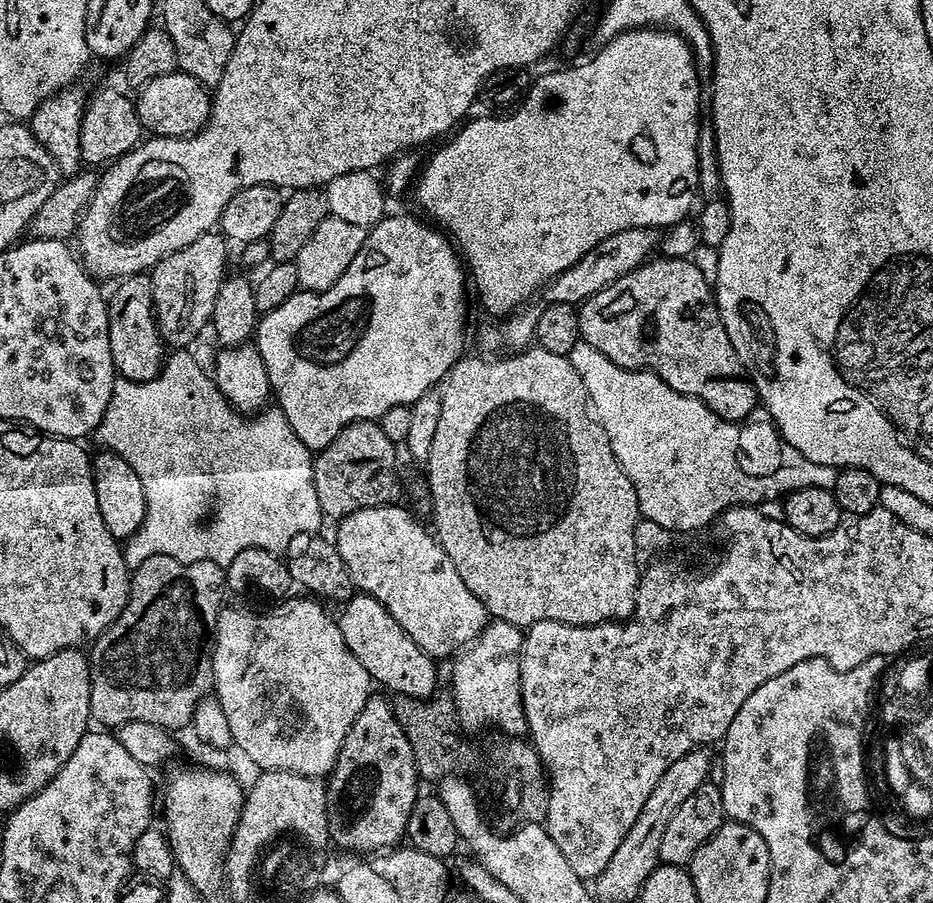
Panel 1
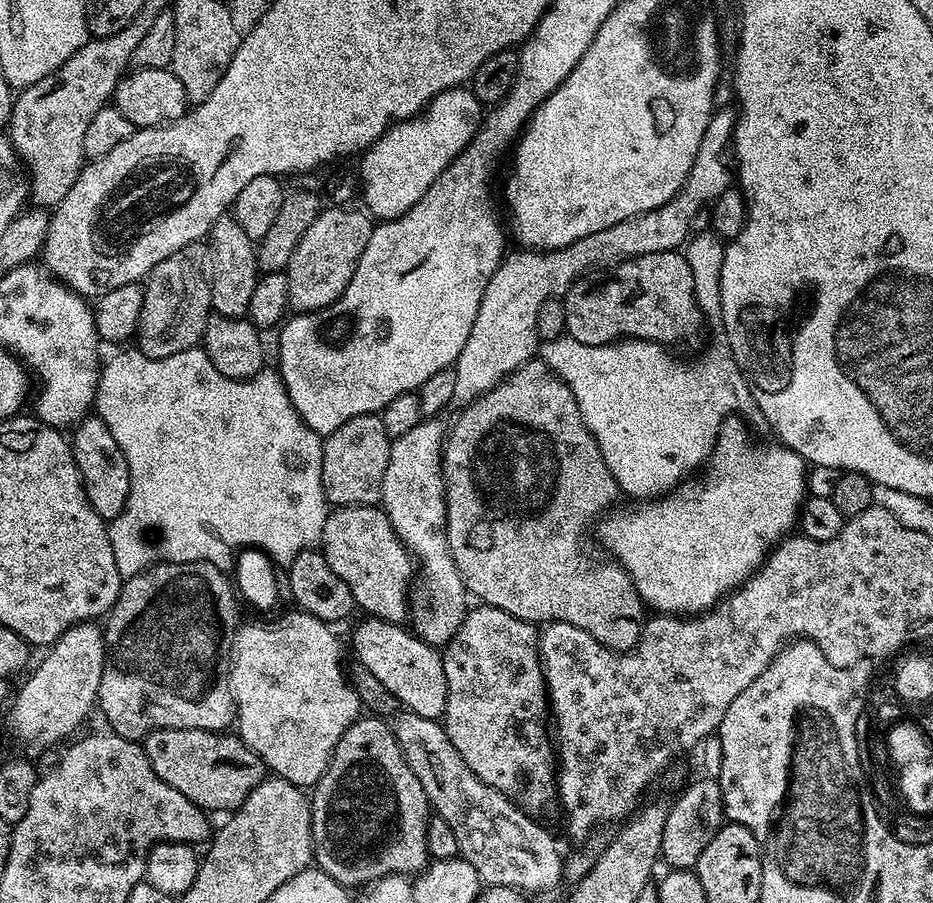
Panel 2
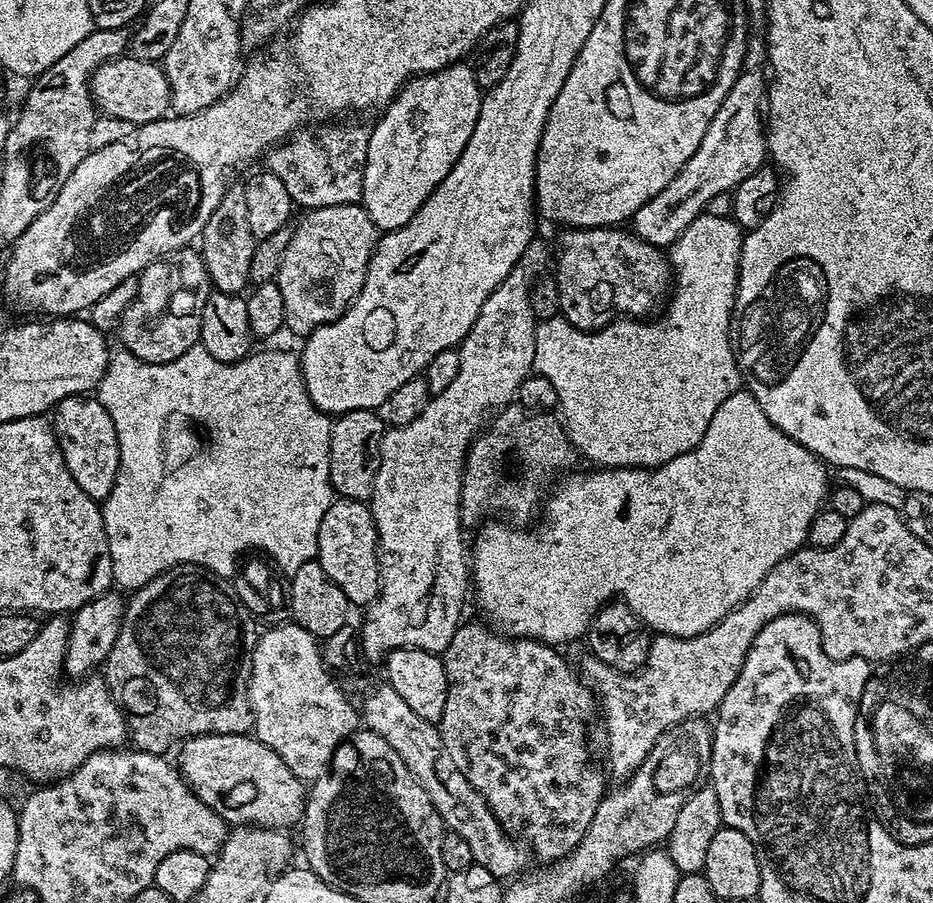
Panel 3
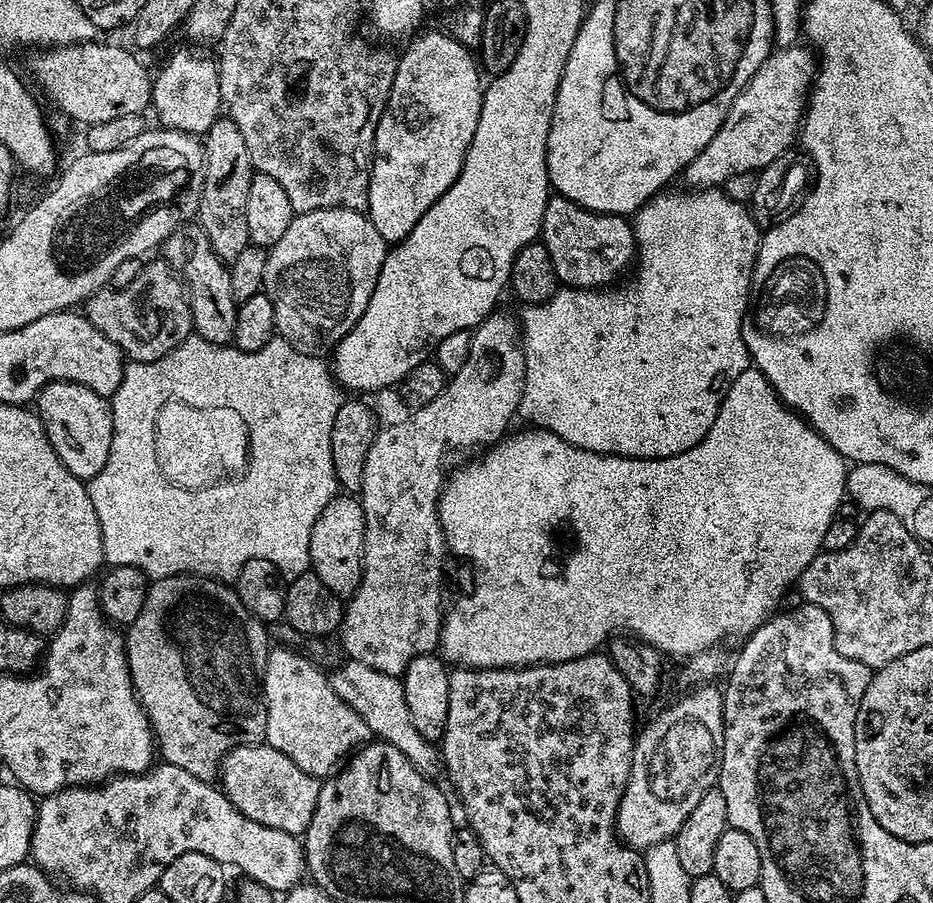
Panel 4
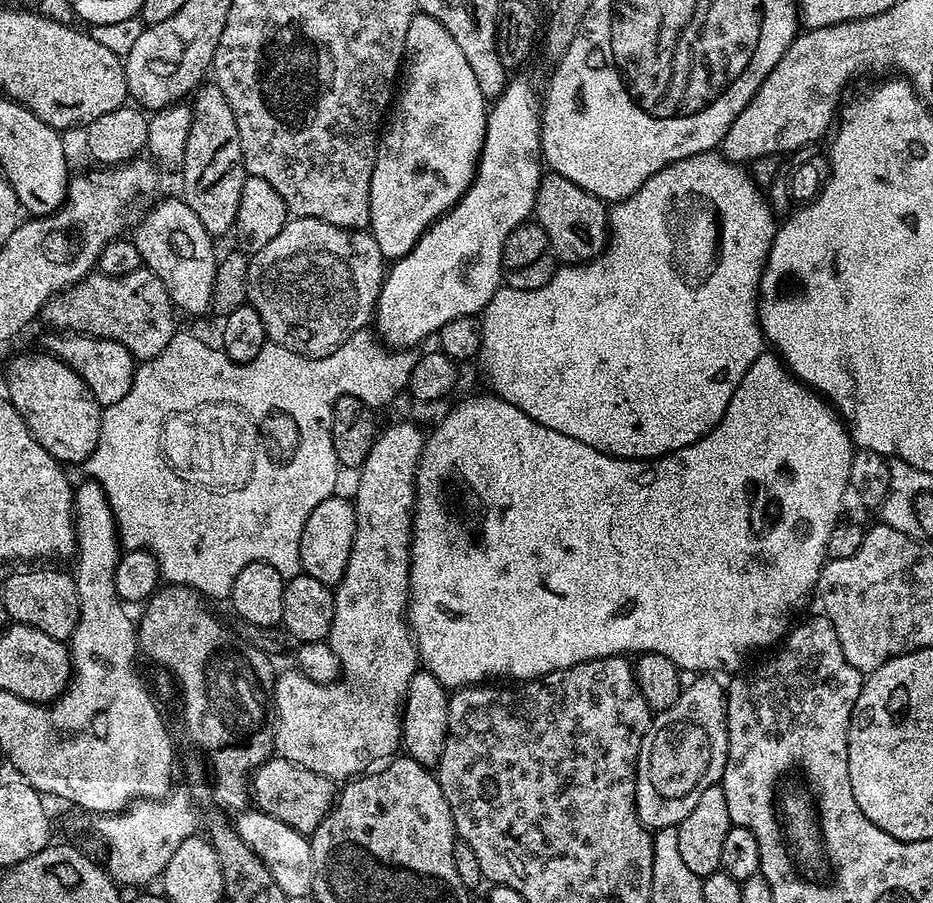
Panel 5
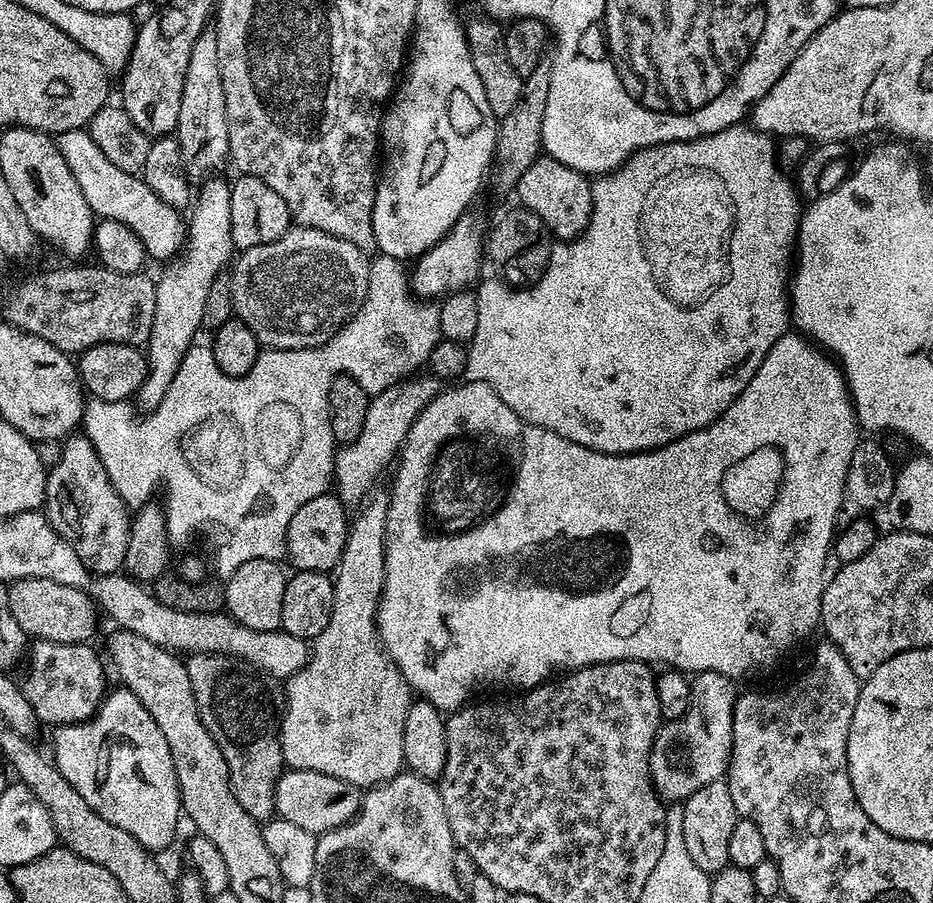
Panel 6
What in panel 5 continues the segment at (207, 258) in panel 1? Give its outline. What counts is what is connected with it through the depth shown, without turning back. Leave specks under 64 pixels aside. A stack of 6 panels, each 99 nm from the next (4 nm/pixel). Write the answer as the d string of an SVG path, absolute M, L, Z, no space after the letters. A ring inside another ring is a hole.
M141 266L125 276L106 276L96 270L85 280L79 280L74 286L62 290L44 304L42 320L49 324L49 329L60 334L79 334L81 336L94 336L97 340L117 340L132 355L133 361L143 362L152 360L170 342L170 338L178 331L176 325L177 309L174 307L166 286L162 286L162 278L148 268Z

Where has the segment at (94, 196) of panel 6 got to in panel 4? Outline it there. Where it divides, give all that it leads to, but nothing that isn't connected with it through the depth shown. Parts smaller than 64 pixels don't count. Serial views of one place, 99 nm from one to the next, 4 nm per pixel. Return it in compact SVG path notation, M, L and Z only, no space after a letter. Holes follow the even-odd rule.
M189 222L166 237L162 245L162 259L184 281L195 335L206 338L206 342L231 345L238 302L230 290L230 274L225 261L214 254L214 246L210 246L199 223Z

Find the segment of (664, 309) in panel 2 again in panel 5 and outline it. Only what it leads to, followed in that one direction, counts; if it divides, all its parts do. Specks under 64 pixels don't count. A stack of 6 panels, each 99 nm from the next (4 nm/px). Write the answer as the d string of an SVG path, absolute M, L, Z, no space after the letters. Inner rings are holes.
M554 171L541 175L534 220L542 226L542 230L546 230L546 238L557 261L564 264L585 264L599 256L610 239L608 214L605 201L582 190L582 186L574 186L570 178L562 178Z

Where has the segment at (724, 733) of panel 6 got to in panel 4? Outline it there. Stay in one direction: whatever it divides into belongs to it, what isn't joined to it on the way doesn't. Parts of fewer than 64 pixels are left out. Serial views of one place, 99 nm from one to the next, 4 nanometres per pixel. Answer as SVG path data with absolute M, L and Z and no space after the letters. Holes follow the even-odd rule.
M696 686L689 696L672 704L661 716L656 716L636 737L634 758L630 766L630 778L622 794L622 802L616 815L616 835L629 848L643 850L663 840L675 837L676 832L686 822L690 810L698 806L706 790L717 787L722 762L722 742L724 741L724 693L716 686Z

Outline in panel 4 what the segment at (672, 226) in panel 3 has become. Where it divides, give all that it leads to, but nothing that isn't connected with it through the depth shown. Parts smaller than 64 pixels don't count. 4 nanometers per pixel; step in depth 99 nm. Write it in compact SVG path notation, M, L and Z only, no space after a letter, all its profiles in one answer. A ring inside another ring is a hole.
M807 47L776 48L758 66L754 78L734 98L718 134L706 142L706 150L688 163L682 173L692 190L720 188L736 174L759 172L770 166L783 152L789 151L798 140L800 125L812 82L816 78L818 60Z

